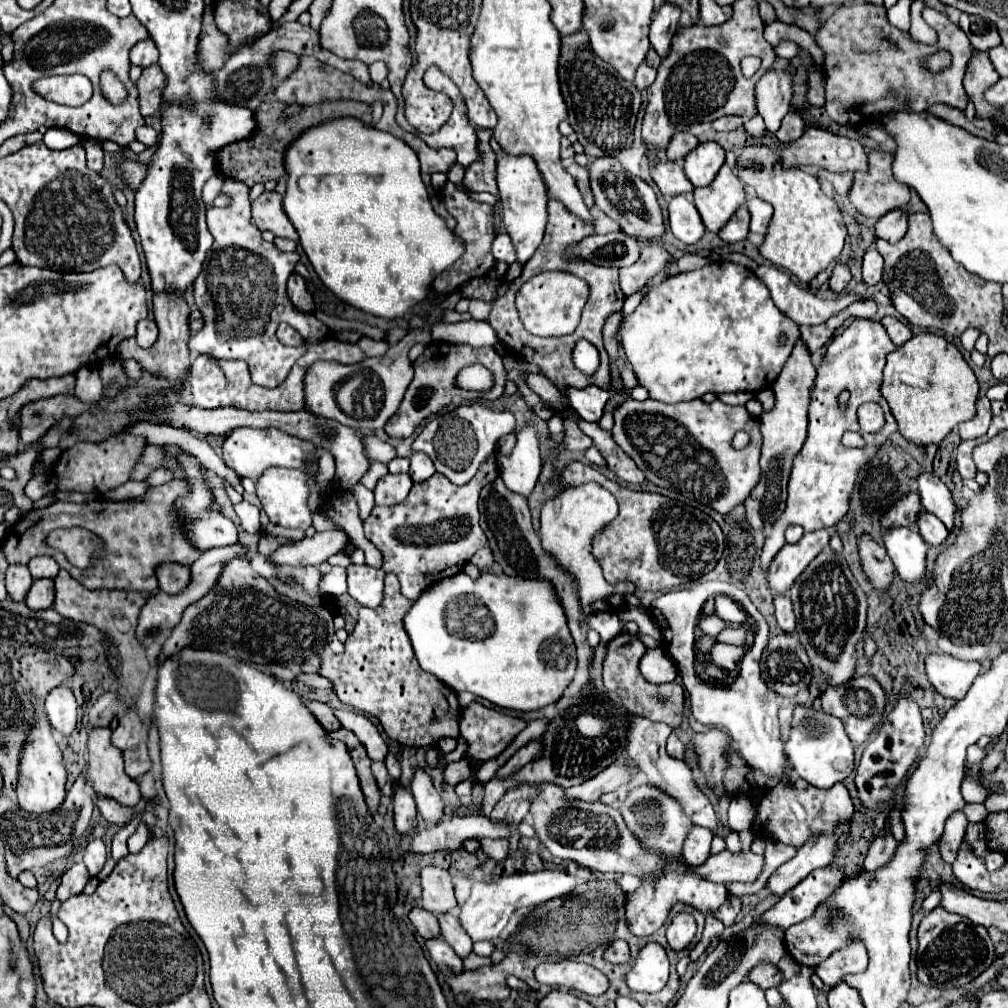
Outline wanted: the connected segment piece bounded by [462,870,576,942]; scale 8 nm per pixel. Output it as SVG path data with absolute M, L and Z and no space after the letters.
M538 870L538 872L518 872L518 874L502 874L492 882L476 882L468 900L462 904L462 926L468 936L478 940L494 940L500 936L504 926L510 920L510 914L516 910L528 910L536 904L542 904L552 898L560 898L570 894L576 888L576 880L562 870Z

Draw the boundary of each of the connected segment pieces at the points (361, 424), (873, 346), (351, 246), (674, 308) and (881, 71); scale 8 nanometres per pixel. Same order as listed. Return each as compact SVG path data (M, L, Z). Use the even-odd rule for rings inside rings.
M426 324L422 328L412 328L398 344L390 346L388 352L384 356L378 358L368 358L364 362L358 364L340 364L334 360L316 360L306 368L306 376L304 376L304 410L308 410L310 414L318 416L318 418L330 418L330 420L338 420L344 426L350 426L354 430L378 430L382 428L388 418L392 418L392 414L398 410L404 392L408 388L408 384L412 382L412 362L408 360L408 350L418 344L418 342L430 342L430 332L426 328Z
M854 318L850 326L836 336L828 352L824 354L824 362L818 368L818 376L814 382L812 402L810 402L810 424L808 424L808 438L802 446L802 450L796 454L790 482L788 482L788 502L784 514L774 522L770 538L766 538L764 550L762 550L762 568L768 570L768 562L778 554L778 550L786 544L784 530L790 524L800 524L806 530L820 530L820 528L832 528L848 514L848 502L854 492L854 482L862 468L868 466L868 460L876 456L880 446L890 438L892 432L898 430L898 424L890 412L888 402L884 402L884 396L880 394L882 386L882 370L886 366L886 356L894 352L896 346L892 344L890 336L886 334L886 328L880 320L864 320ZM848 390L850 400L846 406L838 404L840 392ZM864 402L876 402L884 408L886 414L886 426L880 434L866 434L858 426L856 410ZM846 430L860 432L866 440L864 448L846 448L840 444L840 438Z
M344 118L344 122L328 122L328 124L314 126L312 130L306 130L288 148L286 170L288 170L288 192L284 196L284 210L286 210L288 218L292 220L296 232L300 236L300 244L302 244L308 260L312 262L316 274L320 276L320 280L324 282L324 286L330 292L334 292L342 302L346 302L346 304L350 304L350 306L354 306L366 314L372 314L372 316L378 316L384 320L404 318L412 306L416 306L418 302L422 302L426 298L434 278L438 274L442 274L446 268L450 268L464 254L464 242L452 230L448 230L446 220L432 210L428 188L424 186L424 182L420 178L416 152L406 142L400 142L398 138L394 138L388 132L368 128L362 122L356 122L356 118Z
M714 262L700 270L670 276L654 286L624 322L620 338L640 386L648 388L650 398L672 404L700 398L706 392L758 392L764 390L766 384L772 386L800 338L800 330L776 310L770 290L752 270L734 262ZM780 332L788 334L784 346L778 342Z
M852 2L840 6L814 36L818 46L826 52L826 112L828 116L846 128L858 128L860 124L874 122L898 108L910 108L912 112L924 112L932 104L948 104L964 110L968 96L962 86L972 46L966 34L948 20L946 14L924 8L924 20L938 32L934 46L914 44L906 32L896 30L888 18L884 6L866 2ZM940 50L950 52L952 64L942 72L930 72L922 66L922 60Z

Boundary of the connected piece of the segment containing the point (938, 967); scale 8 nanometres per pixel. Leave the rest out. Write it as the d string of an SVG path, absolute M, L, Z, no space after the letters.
M942 906L928 912L918 926L918 980L940 990L960 988L978 978L994 962L994 944L984 926L976 926L964 916L952 914Z

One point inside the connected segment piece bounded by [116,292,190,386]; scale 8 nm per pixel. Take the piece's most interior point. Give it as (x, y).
(170, 357)

